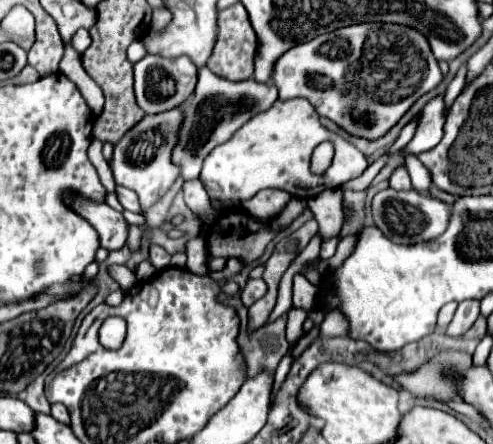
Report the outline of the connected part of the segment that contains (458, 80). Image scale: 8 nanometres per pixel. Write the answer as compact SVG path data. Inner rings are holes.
M463 64L458 73L456 74L455 78L449 84L448 89L444 95L444 101L446 104L446 115L449 112L450 107L452 106L455 98L461 93L465 86L466 82L466 75L467 75L467 64Z

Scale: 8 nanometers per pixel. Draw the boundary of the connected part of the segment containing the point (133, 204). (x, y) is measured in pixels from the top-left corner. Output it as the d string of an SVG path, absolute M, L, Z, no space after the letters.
M116 187L116 195L118 195L118 201L122 203L124 209L134 211L134 213L142 213L140 203L138 203L138 197L136 197L134 191L130 191L130 189L126 189L126 187Z

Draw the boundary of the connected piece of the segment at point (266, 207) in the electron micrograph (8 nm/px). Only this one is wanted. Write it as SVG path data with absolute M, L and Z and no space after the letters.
M260 191L250 201L244 201L240 207L252 217L274 217L278 215L292 195L286 191Z

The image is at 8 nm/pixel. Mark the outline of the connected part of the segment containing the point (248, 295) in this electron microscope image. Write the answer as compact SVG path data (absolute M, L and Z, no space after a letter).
M260 277L260 279L248 279L248 283L246 283L244 291L242 291L242 301L244 301L244 305L250 307L252 301L264 297L266 291L268 291L268 285L266 285L266 281L264 281L262 277Z

